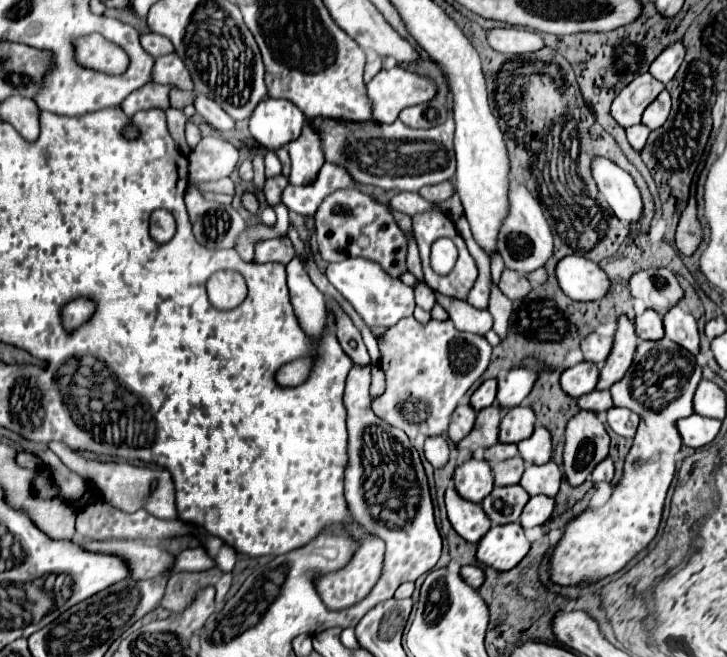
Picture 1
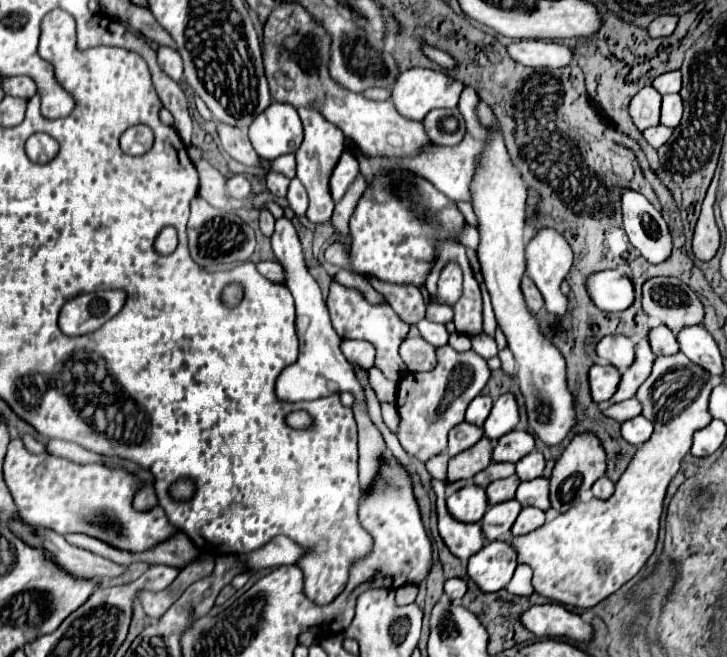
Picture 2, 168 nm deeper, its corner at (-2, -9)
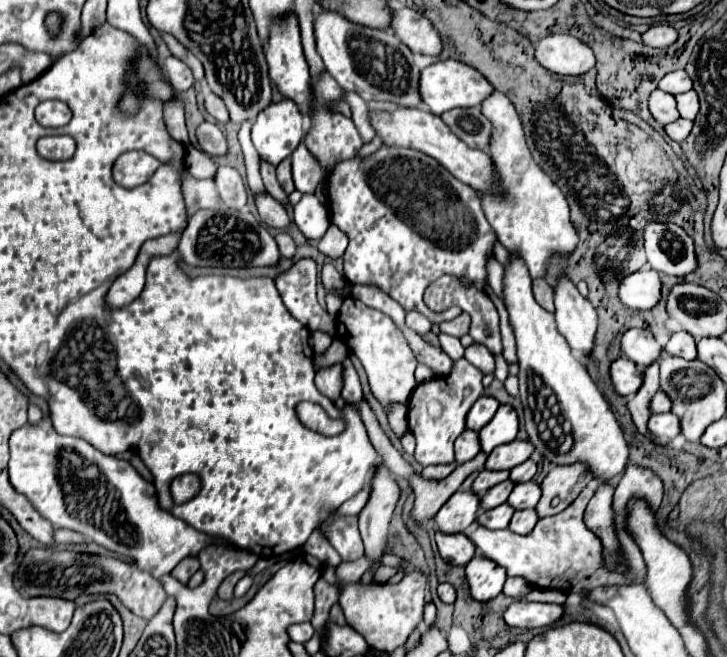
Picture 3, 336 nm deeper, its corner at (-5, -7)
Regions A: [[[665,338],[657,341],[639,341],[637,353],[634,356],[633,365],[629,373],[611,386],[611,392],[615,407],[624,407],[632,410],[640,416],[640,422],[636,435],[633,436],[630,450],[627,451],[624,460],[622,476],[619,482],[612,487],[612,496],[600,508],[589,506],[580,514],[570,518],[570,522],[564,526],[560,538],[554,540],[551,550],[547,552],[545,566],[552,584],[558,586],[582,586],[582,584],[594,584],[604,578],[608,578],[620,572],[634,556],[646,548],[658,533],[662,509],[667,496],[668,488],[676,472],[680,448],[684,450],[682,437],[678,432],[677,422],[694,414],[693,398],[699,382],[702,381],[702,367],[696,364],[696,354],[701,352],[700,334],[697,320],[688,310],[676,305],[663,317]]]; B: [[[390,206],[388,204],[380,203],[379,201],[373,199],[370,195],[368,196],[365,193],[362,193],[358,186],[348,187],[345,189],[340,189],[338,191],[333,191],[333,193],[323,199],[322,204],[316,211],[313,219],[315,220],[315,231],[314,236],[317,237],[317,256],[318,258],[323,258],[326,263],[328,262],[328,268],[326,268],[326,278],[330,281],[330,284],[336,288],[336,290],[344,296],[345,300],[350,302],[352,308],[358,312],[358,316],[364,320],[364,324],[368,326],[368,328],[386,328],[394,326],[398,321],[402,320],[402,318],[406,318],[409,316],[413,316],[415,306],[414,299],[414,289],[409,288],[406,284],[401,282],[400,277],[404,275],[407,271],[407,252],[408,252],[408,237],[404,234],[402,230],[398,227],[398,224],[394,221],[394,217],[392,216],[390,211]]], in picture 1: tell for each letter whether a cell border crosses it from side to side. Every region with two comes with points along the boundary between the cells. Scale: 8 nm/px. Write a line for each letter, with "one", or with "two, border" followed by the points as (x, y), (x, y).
A: two, border (665, 338), (668, 337), (694, 355)
B: two, border (329, 263), (343, 260), (348, 256), (364, 258), (377, 263), (390, 276), (399, 278)

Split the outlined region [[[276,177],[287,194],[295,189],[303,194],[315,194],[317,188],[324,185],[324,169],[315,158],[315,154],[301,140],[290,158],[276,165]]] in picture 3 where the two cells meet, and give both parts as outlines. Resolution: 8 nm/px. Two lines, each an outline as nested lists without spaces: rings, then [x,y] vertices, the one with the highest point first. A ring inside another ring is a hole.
[[[301,140],[297,149],[290,155],[293,182],[297,191],[303,194],[315,194],[317,188],[324,185],[324,169],[315,158],[315,154]]]
[[[290,158],[283,159],[279,165],[276,165],[276,177],[287,194],[291,194],[295,191],[296,187],[293,182],[292,163]]]

